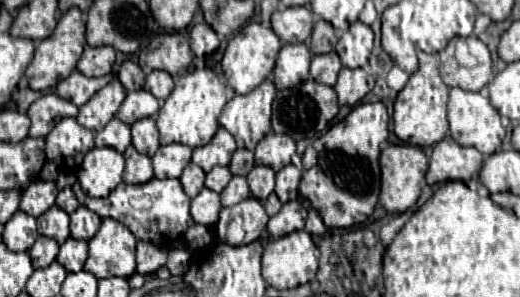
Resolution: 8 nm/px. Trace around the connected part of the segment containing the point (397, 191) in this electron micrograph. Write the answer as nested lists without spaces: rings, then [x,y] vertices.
[[[388,146],[380,156],[382,190],[380,202],[392,214],[408,210],[420,198],[428,158],[416,146]]]

